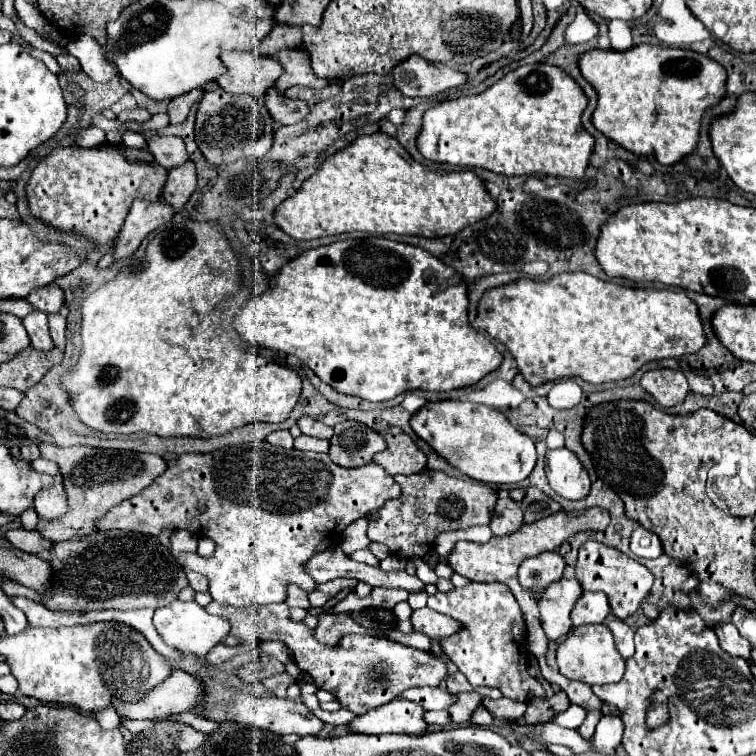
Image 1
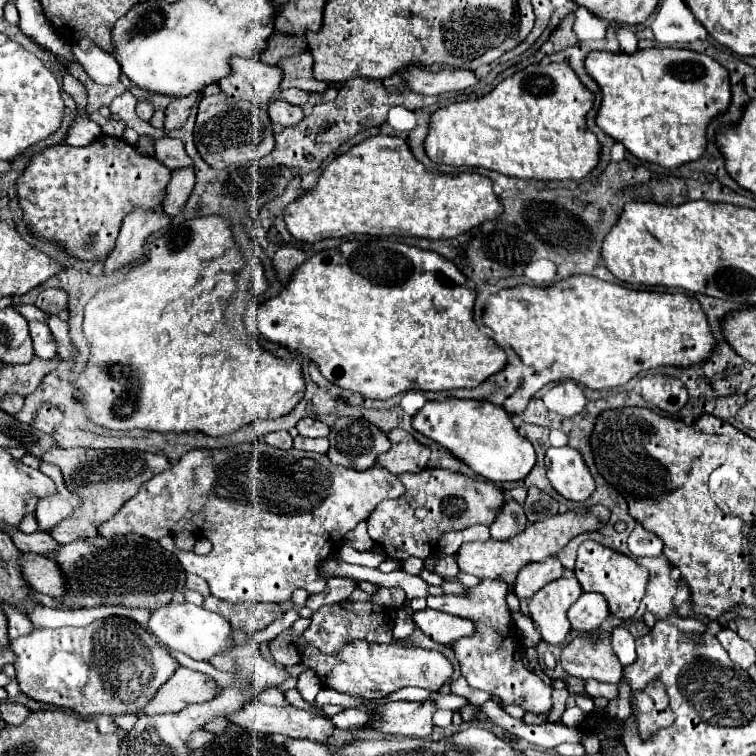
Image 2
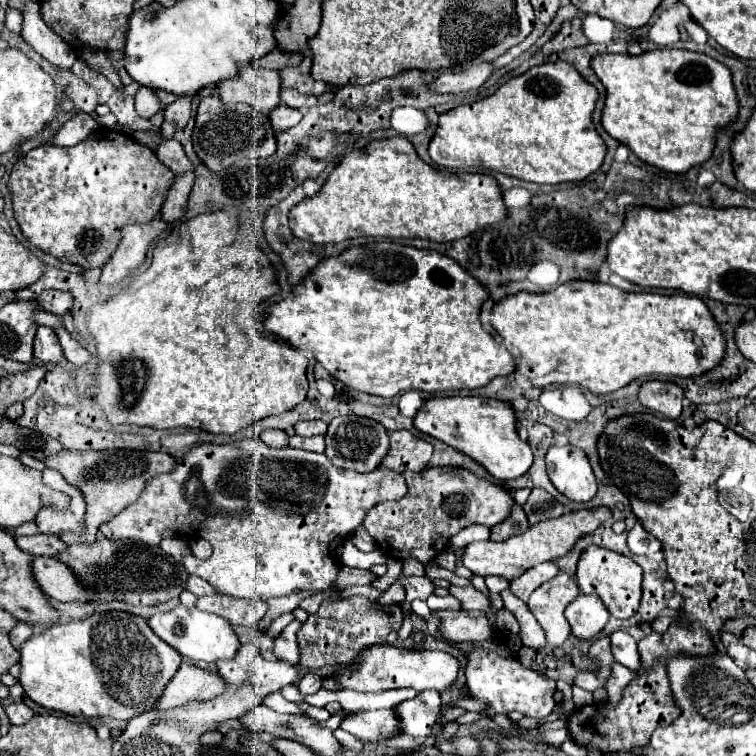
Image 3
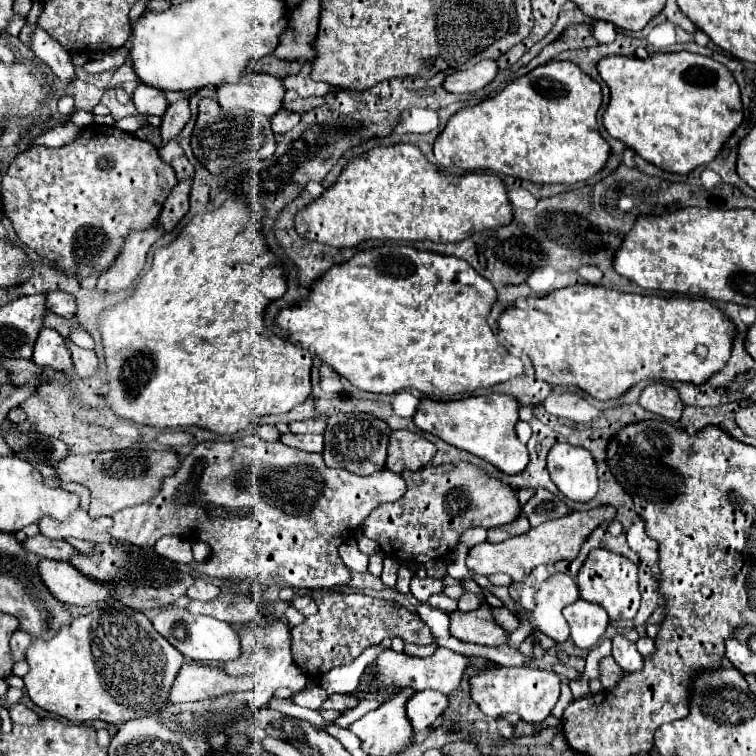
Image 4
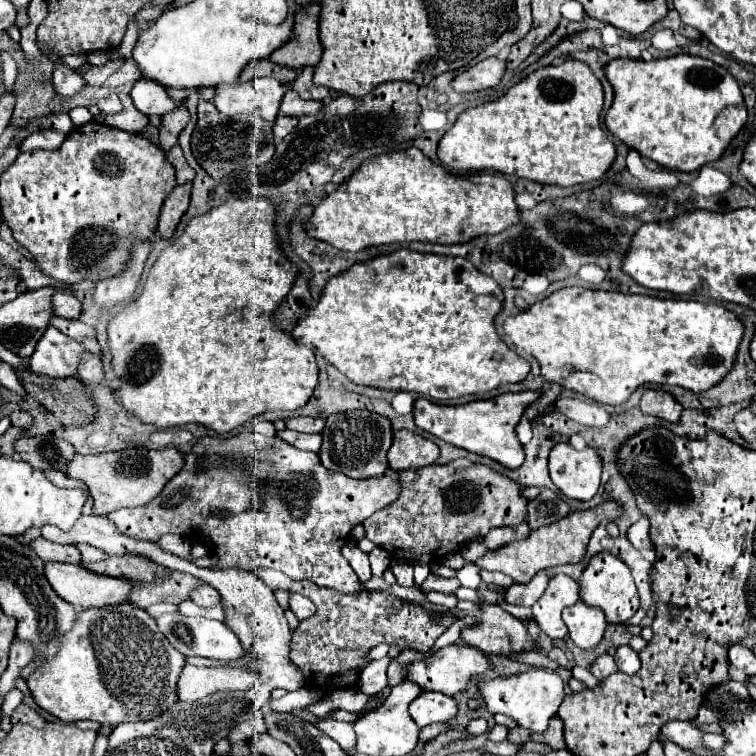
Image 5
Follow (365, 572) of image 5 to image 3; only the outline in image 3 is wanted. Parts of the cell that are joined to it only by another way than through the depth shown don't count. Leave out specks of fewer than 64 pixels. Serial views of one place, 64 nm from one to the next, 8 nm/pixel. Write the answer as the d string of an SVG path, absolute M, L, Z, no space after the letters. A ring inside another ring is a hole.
M350 544L338 548L338 558L344 566L350 566L350 568L370 568L372 564L384 564L386 562L386 556L382 552L364 554L358 548L350 548Z

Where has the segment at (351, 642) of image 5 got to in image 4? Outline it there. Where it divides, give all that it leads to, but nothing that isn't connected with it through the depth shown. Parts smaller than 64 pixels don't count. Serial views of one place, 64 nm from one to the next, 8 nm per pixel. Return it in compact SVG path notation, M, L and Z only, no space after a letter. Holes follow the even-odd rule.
M308 590L308 594L314 598L314 602L318 606L318 614L306 617L301 624L292 629L292 658L308 678L320 678L330 668L354 662L368 646L380 644L384 638L398 636L406 644L420 644L420 646L434 642L434 636L432 636L430 628L424 624L424 620L416 612L408 610L406 606L402 606L398 602L372 598L372 596L366 596L360 592L342 594L342 592L332 592L332 590Z

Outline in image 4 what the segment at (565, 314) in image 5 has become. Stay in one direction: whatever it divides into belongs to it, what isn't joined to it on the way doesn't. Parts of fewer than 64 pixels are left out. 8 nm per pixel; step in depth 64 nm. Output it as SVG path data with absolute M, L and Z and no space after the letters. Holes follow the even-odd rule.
M574 284L542 298L528 298L524 310L508 308L498 318L498 326L508 344L530 356L540 380L552 386L576 386L602 402L622 398L642 380L678 380L700 386L726 366L736 336L736 324L708 300L622 294L590 284Z

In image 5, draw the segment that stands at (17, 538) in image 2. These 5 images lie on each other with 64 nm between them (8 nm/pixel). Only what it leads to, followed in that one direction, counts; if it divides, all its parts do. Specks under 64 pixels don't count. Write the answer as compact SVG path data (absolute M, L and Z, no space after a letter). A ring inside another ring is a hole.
M42 536L36 538L30 546L44 562L72 562L72 564L82 562L76 546L62 546L62 544L56 544L56 542L48 542Z

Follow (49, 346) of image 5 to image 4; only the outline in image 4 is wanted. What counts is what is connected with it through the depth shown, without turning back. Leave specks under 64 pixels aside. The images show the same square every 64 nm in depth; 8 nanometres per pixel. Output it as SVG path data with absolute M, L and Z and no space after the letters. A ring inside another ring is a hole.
M42 328L34 346L32 362L38 368L52 368L58 372L66 372L74 366L64 338L52 328Z

